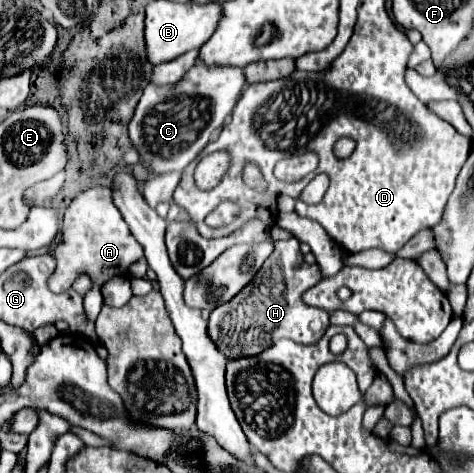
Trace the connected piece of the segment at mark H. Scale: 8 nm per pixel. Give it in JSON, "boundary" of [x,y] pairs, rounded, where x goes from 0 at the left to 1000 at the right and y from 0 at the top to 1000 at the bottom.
{"boundary":[[[631,507],[580,512],[576,537],[559,550],[538,588],[479,643],[458,647],[441,672],[441,710],[479,757],[546,748],[576,719],[614,715],[631,727],[665,727],[694,693],[694,660],[639,638],[639,617],[677,592],[673,562],[652,562],[631,529]]]}

